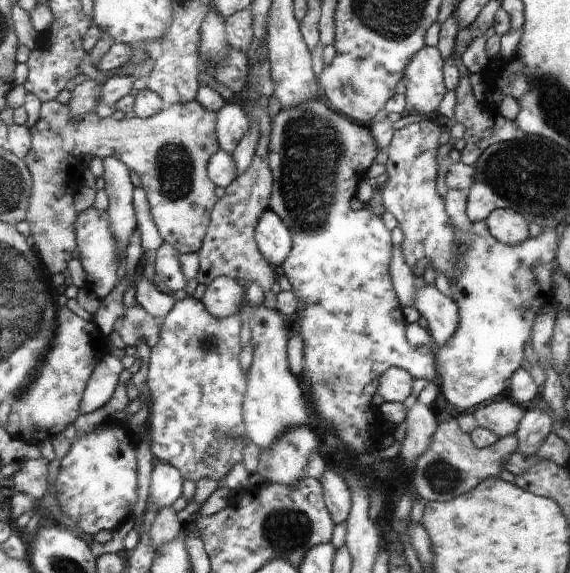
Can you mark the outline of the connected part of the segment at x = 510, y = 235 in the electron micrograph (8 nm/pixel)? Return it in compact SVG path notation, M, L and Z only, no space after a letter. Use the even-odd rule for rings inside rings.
M497 208L484 221L494 238L507 245L519 245L529 237L525 218L516 211Z

